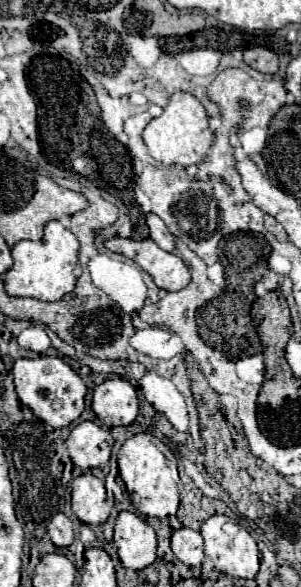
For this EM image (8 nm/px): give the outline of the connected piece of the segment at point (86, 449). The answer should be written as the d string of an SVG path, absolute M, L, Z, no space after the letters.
M94 422L76 424L66 440L66 448L74 466L80 466L84 470L104 466L110 460L112 446L112 434Z

